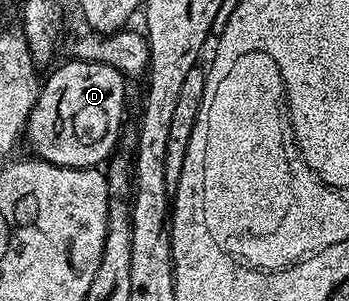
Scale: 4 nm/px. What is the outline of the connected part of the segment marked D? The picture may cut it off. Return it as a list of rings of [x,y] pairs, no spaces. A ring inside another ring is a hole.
[[[68,60],[52,75],[43,79],[40,95],[28,117],[26,142],[32,145],[31,153],[43,162],[55,166],[69,166],[86,170],[107,163],[117,149],[124,122],[124,83],[126,78],[117,68],[104,63]]]

